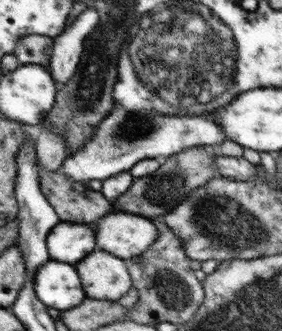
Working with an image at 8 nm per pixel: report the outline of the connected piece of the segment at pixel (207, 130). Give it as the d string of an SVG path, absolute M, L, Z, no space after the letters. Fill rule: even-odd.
M115 103L113 111L98 124L90 140L86 140L86 144L78 151L66 156L58 174L87 185L92 179L108 180L109 177L129 171L142 160L163 160L186 151L186 148L222 144L226 139L226 131L222 125L218 125L218 121L214 121L212 115L164 115L152 110L130 112Z

